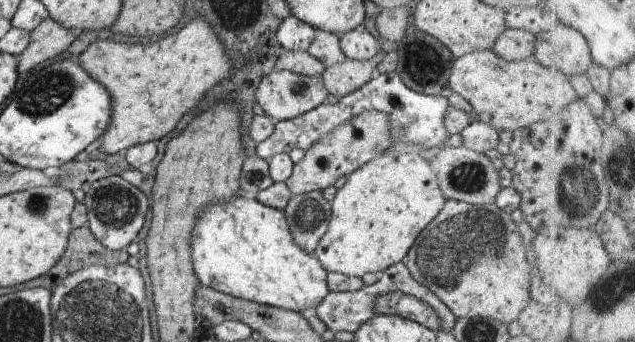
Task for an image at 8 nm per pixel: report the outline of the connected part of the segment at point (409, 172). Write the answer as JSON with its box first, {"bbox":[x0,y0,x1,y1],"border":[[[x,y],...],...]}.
{"bbox":[314,152,445,277],"border":[[[412,152],[379,155],[353,170],[344,186],[336,193],[331,202],[330,224],[314,255],[328,272],[338,272],[350,277],[385,271],[394,264],[403,262],[418,235],[438,216],[445,201],[437,173],[432,169],[430,161]]]}

